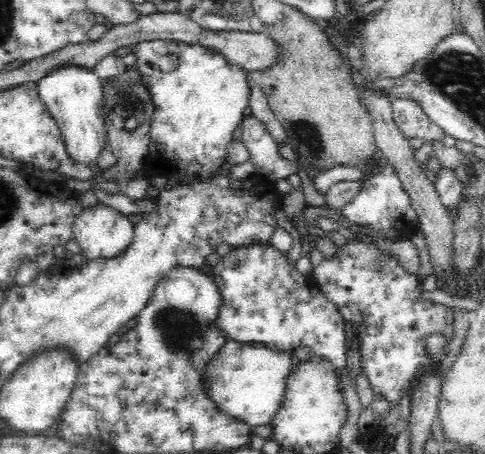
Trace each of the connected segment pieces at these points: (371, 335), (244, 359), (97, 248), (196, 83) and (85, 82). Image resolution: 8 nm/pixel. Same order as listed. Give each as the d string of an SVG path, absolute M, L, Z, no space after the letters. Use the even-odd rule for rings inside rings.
M352 236L348 239L338 258L313 266L313 278L342 318L356 326L362 376L373 394L381 396L391 407L396 406L404 394L411 394L414 384L425 374L429 360L442 364L448 356L454 338L454 312L446 304L422 300L422 282L406 272L394 256L388 260L385 272L376 275L372 272L372 262L378 254L377 246ZM430 334L440 334L445 342L443 349L435 355L426 351L426 338Z
M231 341L220 345L209 361L206 364L206 372L200 378L205 396L218 412L240 422L245 422L250 427L269 423L283 395L284 380L290 374L290 368L296 363L292 352L272 352L261 344L238 344Z
M97 203L90 208L83 208L72 223L73 240L78 242L80 256L86 260L116 259L123 256L133 240L133 222L133 217L106 204Z
M143 41L132 45L131 52L154 103L142 172L154 181L163 181L174 174L185 186L212 182L222 174L227 160L226 148L233 140L232 132L244 119L243 111L248 107L245 71L230 64L221 54L197 44ZM164 56L174 56L178 68L172 72L162 71L158 62Z
M64 66L62 69L52 70L52 74L38 80L36 88L59 128L68 158L76 164L98 168L102 148L106 148L108 144L106 113L103 109L103 81L100 77L89 68Z

